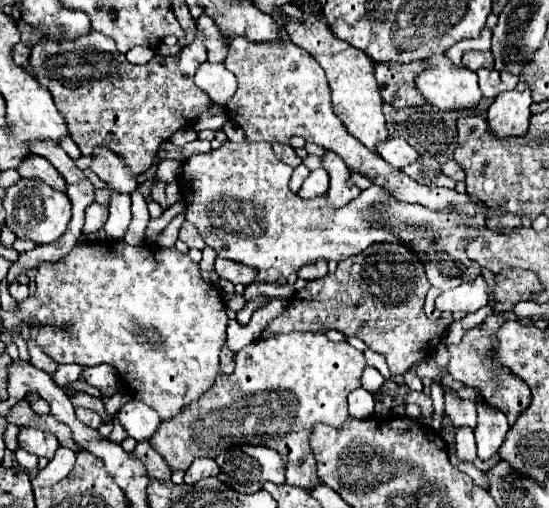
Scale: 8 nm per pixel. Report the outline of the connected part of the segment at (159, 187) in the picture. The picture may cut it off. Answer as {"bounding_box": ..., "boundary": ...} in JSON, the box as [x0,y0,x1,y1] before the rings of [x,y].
{"bounding_box":[151,182,169,210],"boundary":[[[157,182],[157,184],[151,188],[151,200],[155,200],[163,210],[169,206],[169,204],[167,204],[167,198],[165,198],[165,184],[163,184],[163,182]]]}

